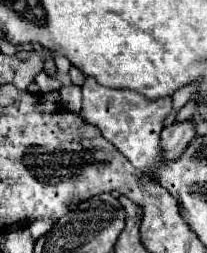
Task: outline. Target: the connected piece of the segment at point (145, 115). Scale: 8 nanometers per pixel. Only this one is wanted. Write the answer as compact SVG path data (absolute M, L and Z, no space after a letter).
M87 78L83 86L83 118L87 124L93 124L101 130L101 134L133 164L141 168L151 168L161 156L159 134L165 114L171 112L171 98L163 100L147 100L131 90L111 90L95 82L95 78Z

